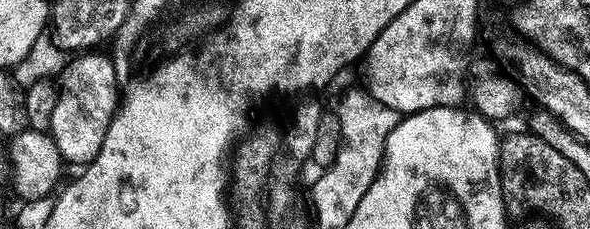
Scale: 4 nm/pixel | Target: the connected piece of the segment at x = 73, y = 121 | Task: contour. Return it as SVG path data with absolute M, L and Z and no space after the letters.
M85 51L66 64L59 76L55 115L51 115L49 133L59 147L62 158L76 167L84 167L94 161L103 147L107 127L119 108L119 79L113 70L113 62L101 51Z

